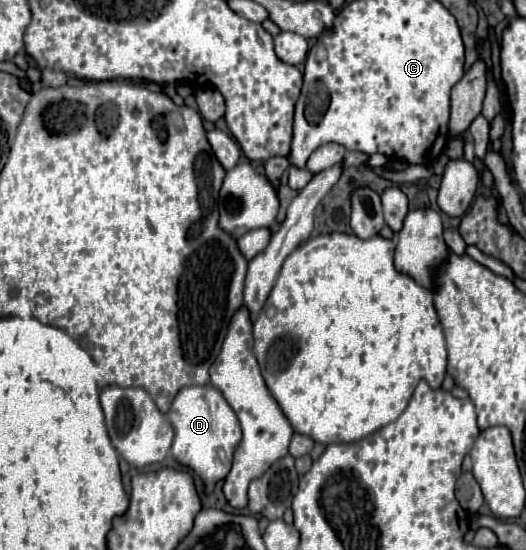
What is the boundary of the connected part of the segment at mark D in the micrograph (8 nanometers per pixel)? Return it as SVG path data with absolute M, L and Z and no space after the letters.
M195 385L185 387L177 393L177 397L171 403L171 409L167 413L173 429L173 455L181 465L191 467L203 481L207 491L213 489L213 485L219 479L225 479L225 475L231 469L233 461L233 449L241 441L241 427L237 421L237 415L233 413L231 405L225 401L223 393L215 389L213 385Z

